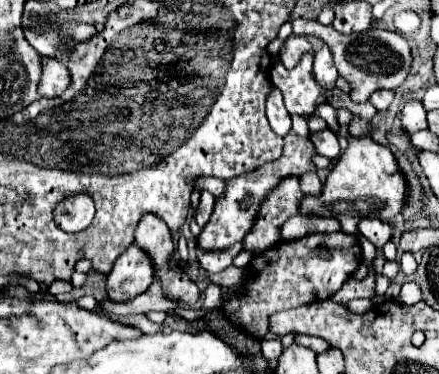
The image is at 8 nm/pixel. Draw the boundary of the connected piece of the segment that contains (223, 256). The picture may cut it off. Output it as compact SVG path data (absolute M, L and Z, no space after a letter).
M235 243L223 251L199 251L199 247L195 247L195 253L197 253L197 261L203 269L207 269L211 273L219 273L231 265L235 255L239 255L241 247L243 247L241 243Z

